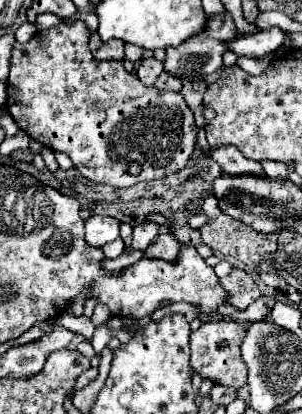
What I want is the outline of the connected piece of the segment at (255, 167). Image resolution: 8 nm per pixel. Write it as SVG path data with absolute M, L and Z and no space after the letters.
M217 147L217 151L211 151L209 157L217 161L227 175L257 175L265 177L265 171L261 163L245 159L237 147Z

